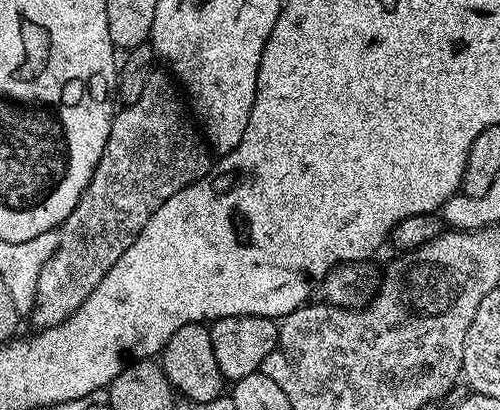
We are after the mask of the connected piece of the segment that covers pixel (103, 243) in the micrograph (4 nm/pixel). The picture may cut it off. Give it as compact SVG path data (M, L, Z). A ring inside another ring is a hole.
M157 71L150 72L147 84L143 87L143 95L139 95L135 103L125 105L114 112L103 155L93 168L93 174L79 203L75 203L71 215L67 215L67 219L59 227L57 250L45 260L39 271L37 296L33 298L31 314L31 320L37 327L48 327L66 321L85 302L87 295L91 295L91 291L99 287L103 275L107 275L107 271L111 271L111 267L115 267L123 253L135 243L135 239L147 227L147 219L151 219L153 212L163 203L167 203L171 195L201 180L209 172L210 150L198 126L194 122L193 126L185 118L186 106L183 101L181 106L174 82L166 77Z

